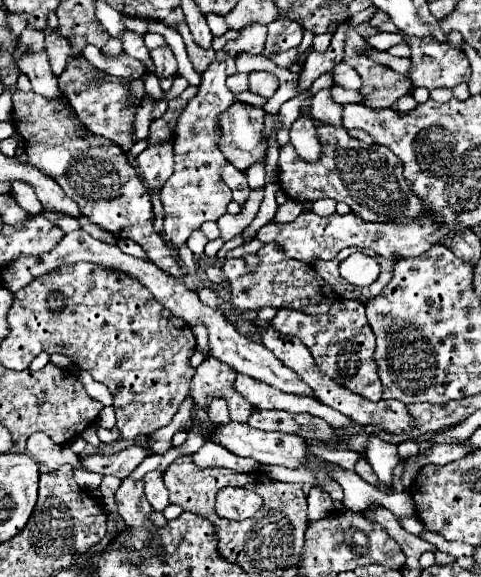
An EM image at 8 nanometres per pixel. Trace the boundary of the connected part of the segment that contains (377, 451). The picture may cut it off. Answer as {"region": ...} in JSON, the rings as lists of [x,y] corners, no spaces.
{"region":[[[376,435],[368,437],[368,451],[366,457],[374,469],[374,473],[378,475],[378,479],[386,485],[392,483],[392,469],[400,463],[398,455],[396,455],[396,445],[382,441]]]}

